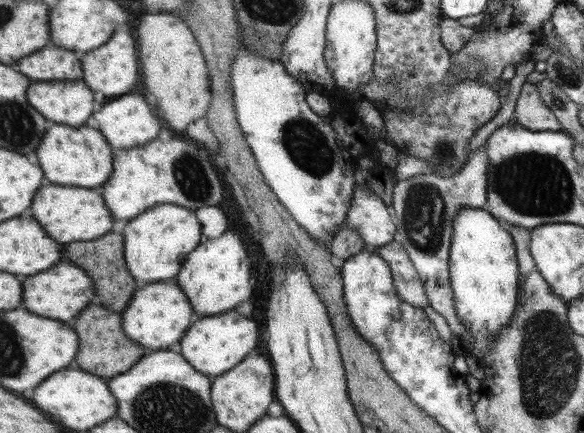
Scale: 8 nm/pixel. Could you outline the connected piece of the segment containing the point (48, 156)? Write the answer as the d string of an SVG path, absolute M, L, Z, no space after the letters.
M52 123L44 137L41 138L41 147L37 149L37 163L43 168L49 183L100 189L111 177L115 151L99 130L90 126L69 127Z

